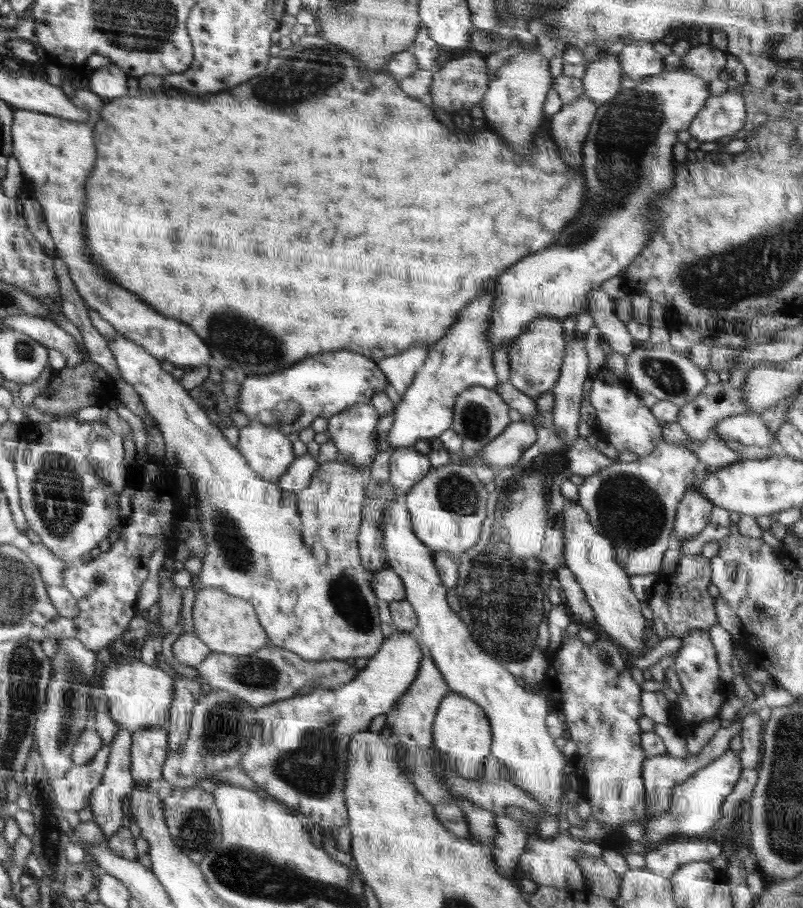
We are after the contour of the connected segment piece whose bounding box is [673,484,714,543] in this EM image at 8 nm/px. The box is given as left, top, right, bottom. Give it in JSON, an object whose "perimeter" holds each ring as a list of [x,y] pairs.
{"perimeter":[[[688,484],[682,501],[678,503],[676,522],[674,522],[673,534],[679,543],[698,535],[710,522],[712,510],[714,504],[704,499],[692,484]]]}

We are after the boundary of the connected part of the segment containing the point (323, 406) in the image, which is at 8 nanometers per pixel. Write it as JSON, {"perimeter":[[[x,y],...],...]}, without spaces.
{"perimeter":[[[352,351],[322,353],[322,356],[302,360],[276,373],[242,378],[237,408],[233,410],[243,412],[252,422],[270,425],[285,435],[289,435],[310,427],[314,418],[322,416],[329,419],[340,411],[344,411],[345,408],[352,407],[353,404],[370,403],[374,393],[384,391],[386,384],[386,375],[378,368],[377,363],[367,356]]]}

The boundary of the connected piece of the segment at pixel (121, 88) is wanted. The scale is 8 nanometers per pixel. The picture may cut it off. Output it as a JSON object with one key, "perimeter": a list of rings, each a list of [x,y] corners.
{"perimeter":[[[112,63],[102,69],[93,71],[90,80],[90,90],[99,94],[105,100],[128,94],[128,77]]]}

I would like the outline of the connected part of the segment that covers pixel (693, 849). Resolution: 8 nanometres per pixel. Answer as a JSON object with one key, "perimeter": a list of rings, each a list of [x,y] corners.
{"perimeter":[[[691,838],[688,842],[666,843],[650,850],[644,855],[645,867],[669,879],[683,864],[688,862],[710,861],[722,852],[714,841],[700,841]]]}

